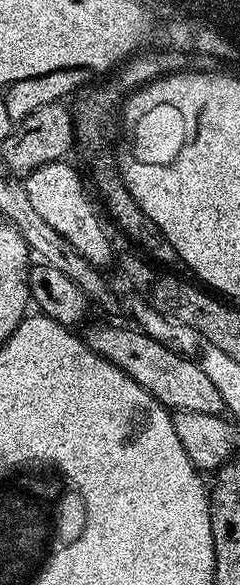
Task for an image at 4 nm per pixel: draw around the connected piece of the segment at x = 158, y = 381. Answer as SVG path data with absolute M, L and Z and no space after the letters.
M93 325L83 340L103 359L115 363L119 371L131 375L139 387L146 389L155 400L170 411L198 413L199 415L220 414L223 406L215 383L203 375L196 361L188 361L182 353L176 353L167 345L161 345L136 327L124 329L121 325Z

